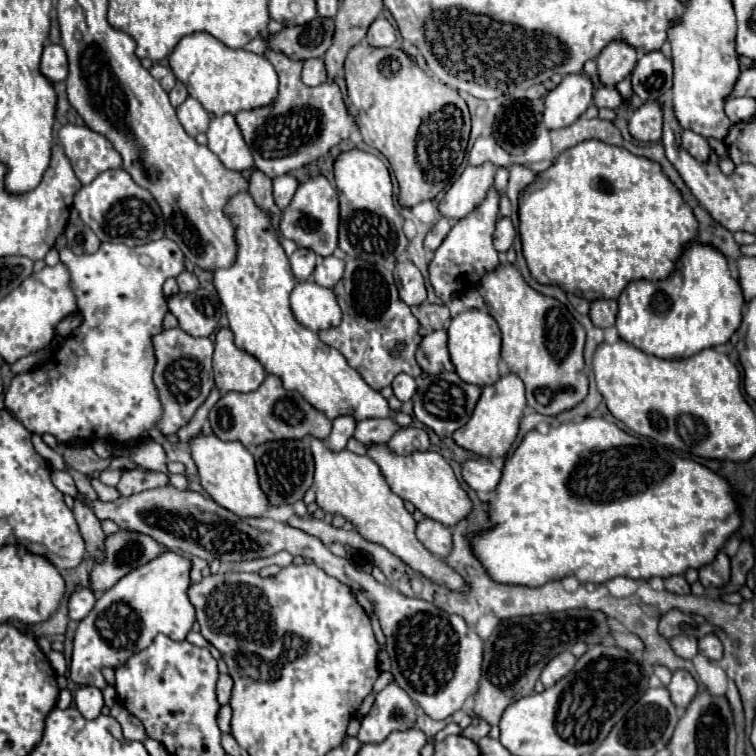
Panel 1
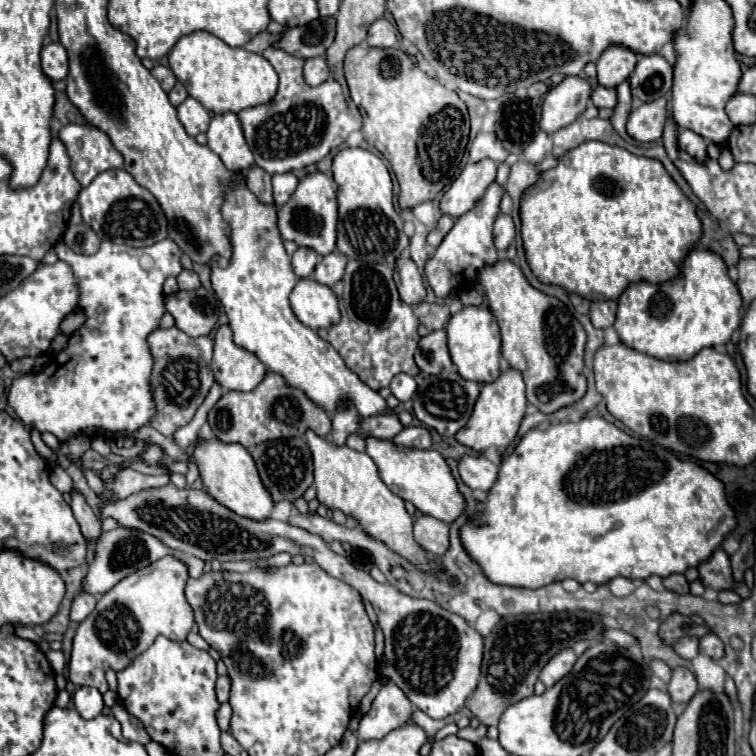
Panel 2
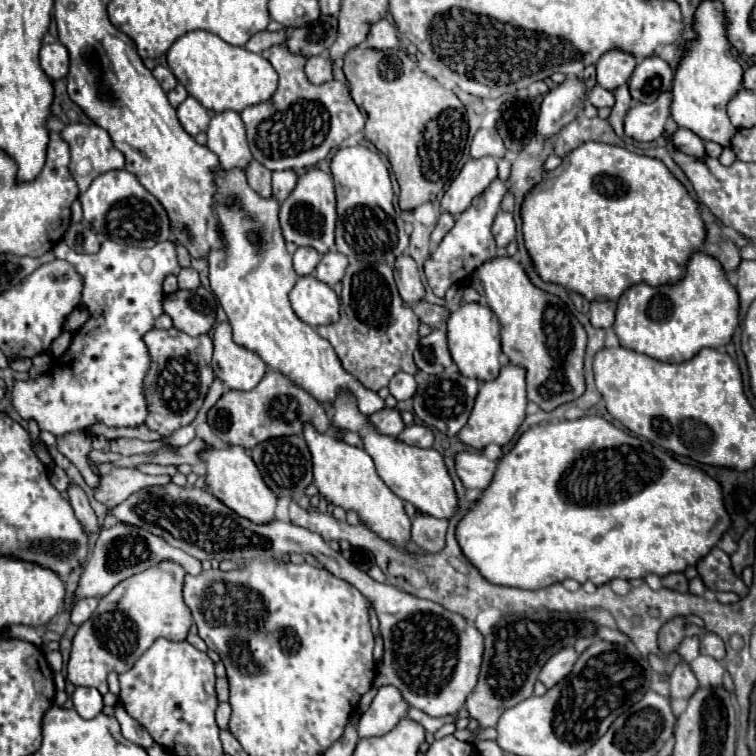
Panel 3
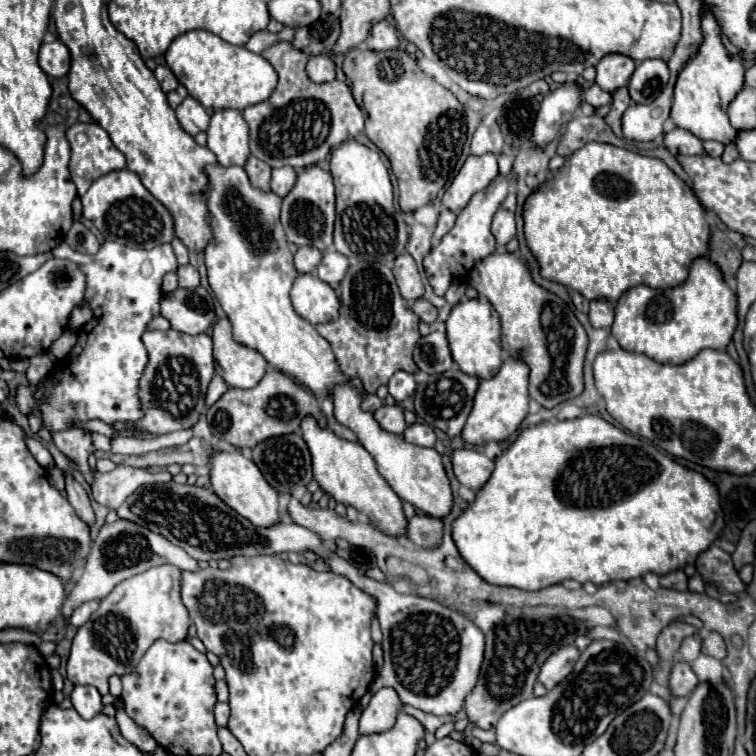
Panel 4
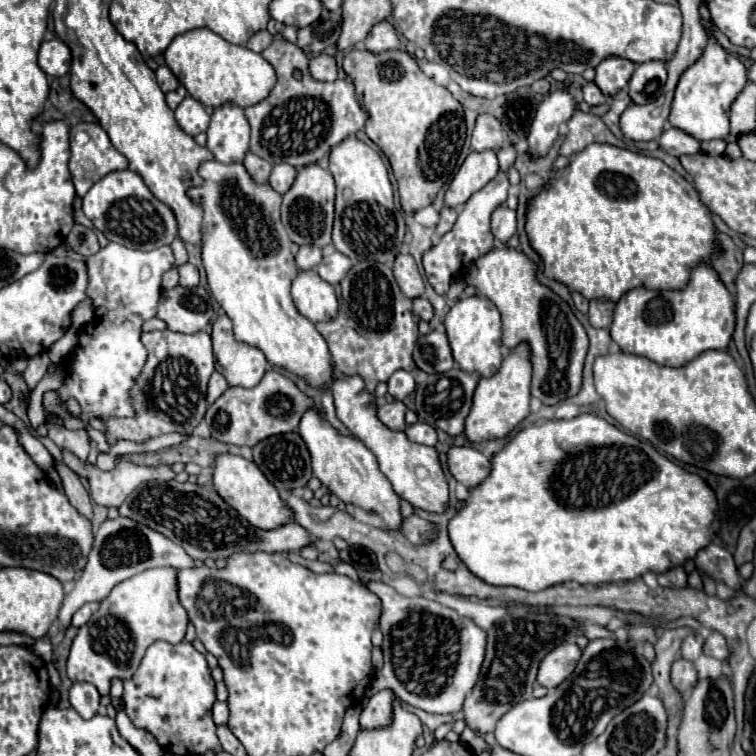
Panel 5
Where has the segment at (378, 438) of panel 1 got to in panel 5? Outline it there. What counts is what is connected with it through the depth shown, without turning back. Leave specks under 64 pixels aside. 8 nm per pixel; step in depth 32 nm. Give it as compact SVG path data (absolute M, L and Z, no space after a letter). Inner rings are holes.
M394 400L392 404L380 404L378 406L378 420L390 430L404 430L406 428L404 412L406 412L406 406L398 400Z

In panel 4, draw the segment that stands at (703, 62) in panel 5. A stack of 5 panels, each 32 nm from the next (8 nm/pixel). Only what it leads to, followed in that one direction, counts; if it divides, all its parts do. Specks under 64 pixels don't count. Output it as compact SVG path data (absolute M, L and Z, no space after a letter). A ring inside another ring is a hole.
M702 4L700 8L700 30L700 46L678 72L670 118L678 128L692 132L700 140L716 140L722 144L730 144L736 136L736 130L732 128L726 110L744 86L744 66L740 60L732 60L730 52L726 50L722 42L720 22L716 20L716 14L712 12L712 8L708 8L708 4Z

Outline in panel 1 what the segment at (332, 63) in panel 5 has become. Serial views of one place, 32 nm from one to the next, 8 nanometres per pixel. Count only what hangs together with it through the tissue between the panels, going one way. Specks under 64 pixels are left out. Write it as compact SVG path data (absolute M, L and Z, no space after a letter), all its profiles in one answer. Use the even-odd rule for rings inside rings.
M320 58L316 60L306 60L304 62L304 70L302 70L302 82L306 86L320 86L328 80L326 76L326 68L324 68L324 62Z

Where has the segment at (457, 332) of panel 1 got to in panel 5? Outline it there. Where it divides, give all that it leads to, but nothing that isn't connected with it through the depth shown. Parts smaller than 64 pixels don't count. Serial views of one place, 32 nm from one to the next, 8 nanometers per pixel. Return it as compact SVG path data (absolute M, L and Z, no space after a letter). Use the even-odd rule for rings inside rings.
M472 296L458 300L450 308L444 326L450 340L452 356L464 372L476 372L484 378L494 376L498 372L503 360L501 316L488 298Z

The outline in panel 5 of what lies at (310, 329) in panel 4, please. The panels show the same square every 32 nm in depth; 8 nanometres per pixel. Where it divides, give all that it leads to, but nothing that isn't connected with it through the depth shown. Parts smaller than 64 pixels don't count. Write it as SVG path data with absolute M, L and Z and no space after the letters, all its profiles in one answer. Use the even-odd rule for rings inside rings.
M216 160L204 162L200 166L200 176L204 178L202 186L190 188L188 196L204 206L202 262L206 268L210 292L232 320L236 340L260 348L272 366L284 368L304 378L314 390L324 390L328 382L336 378L332 368L332 354L328 352L326 340L316 332L310 320L298 314L290 298L290 286L292 280L298 276L298 268L290 252L292 242L280 222L282 196L274 192L270 186L254 184L242 164L220 164Z

